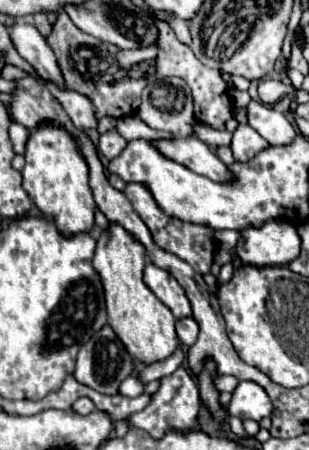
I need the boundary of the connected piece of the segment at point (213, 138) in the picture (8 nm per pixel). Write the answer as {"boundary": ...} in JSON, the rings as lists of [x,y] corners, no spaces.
{"boundary":[[[195,123],[193,125],[193,137],[201,139],[209,147],[229,145],[229,141],[231,141],[231,133],[229,131],[217,131],[213,127],[205,127],[205,123]]]}

